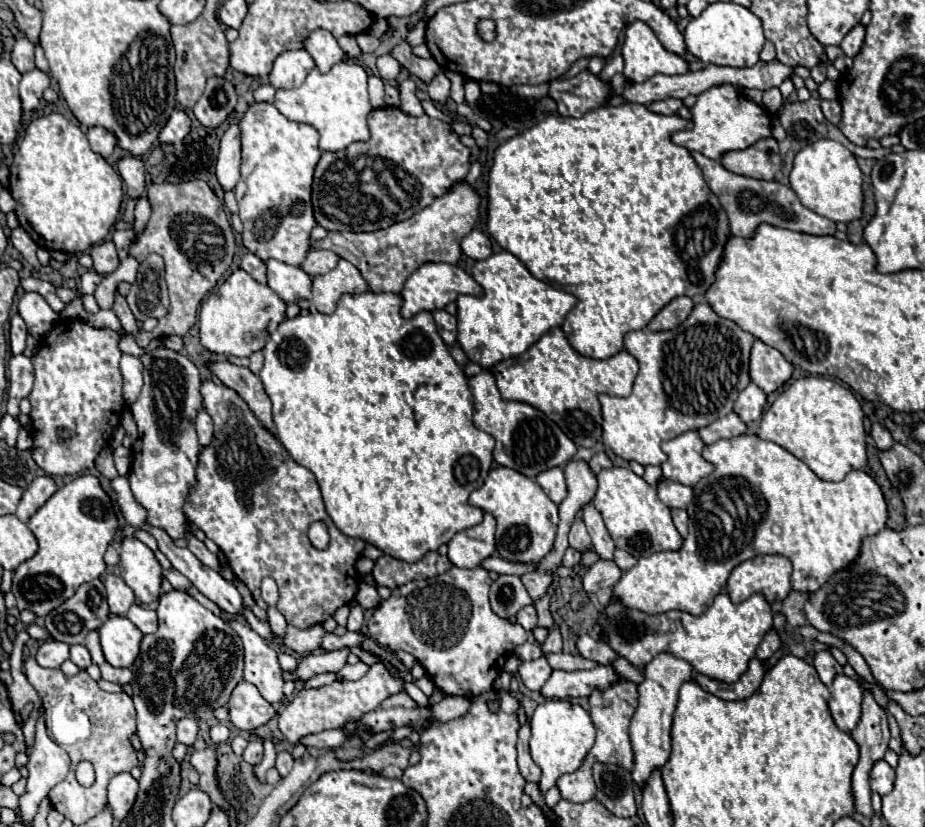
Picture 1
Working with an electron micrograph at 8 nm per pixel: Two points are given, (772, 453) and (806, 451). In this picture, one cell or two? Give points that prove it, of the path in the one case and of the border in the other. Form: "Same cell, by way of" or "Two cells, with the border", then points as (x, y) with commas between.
Two cells, with the border (756, 432), (761, 439), (777, 443), (777, 445), (786, 449), (789, 453), (795, 455), (797, 459), (801, 459), (819, 479), (832, 482)

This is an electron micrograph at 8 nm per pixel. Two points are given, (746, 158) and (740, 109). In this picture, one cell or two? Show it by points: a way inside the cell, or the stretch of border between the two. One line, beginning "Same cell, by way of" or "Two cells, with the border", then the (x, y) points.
Two cells, with the border (720, 160), (723, 156), (723, 153), (749, 148), (751, 145), (753, 145), (753, 143), (756, 143), (757, 141), (764, 139), (765, 137), (772, 136)

